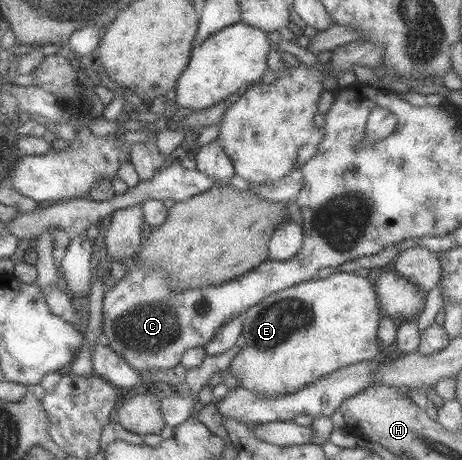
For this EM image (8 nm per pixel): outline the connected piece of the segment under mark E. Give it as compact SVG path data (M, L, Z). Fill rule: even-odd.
M336 270L330 273L327 278L314 278L309 281L299 282L297 285L290 286L284 290L279 290L277 293L265 296L249 308L245 315L245 323L243 326L243 338L245 343L242 345L238 354L233 358L232 364L229 366L228 371L231 372L238 380L242 387L250 391L254 391L260 397L276 397L280 395L288 395L306 389L306 386L312 385L314 381L325 376L325 374L335 372L337 368L354 364L363 360L374 358L380 354L380 341L377 338L378 319L382 315L379 308L379 302L376 296L376 291L370 277L355 276L353 273L346 273Z

